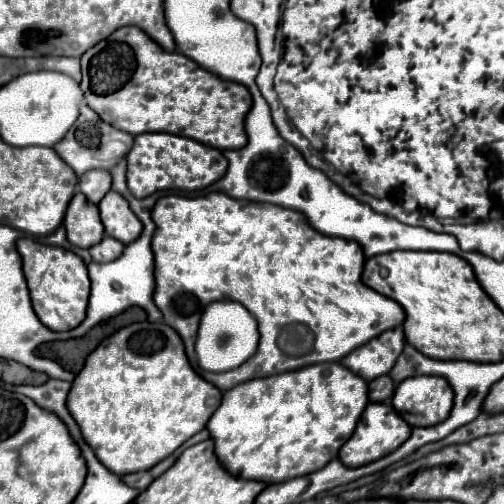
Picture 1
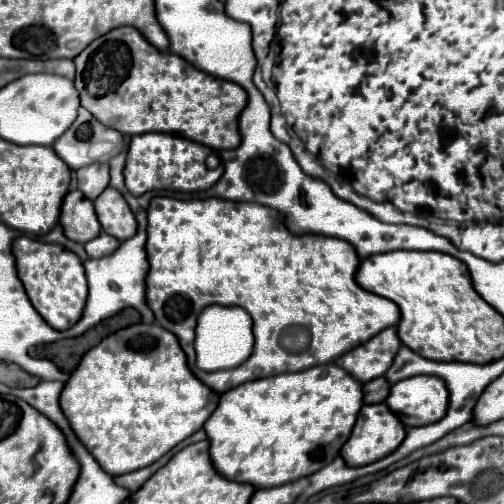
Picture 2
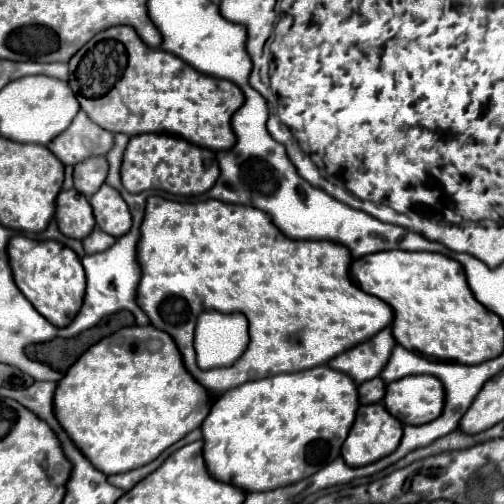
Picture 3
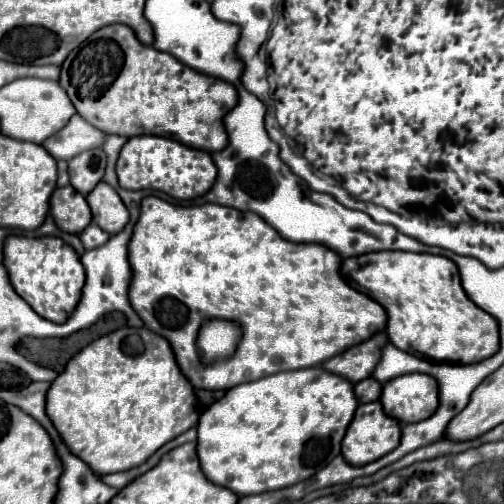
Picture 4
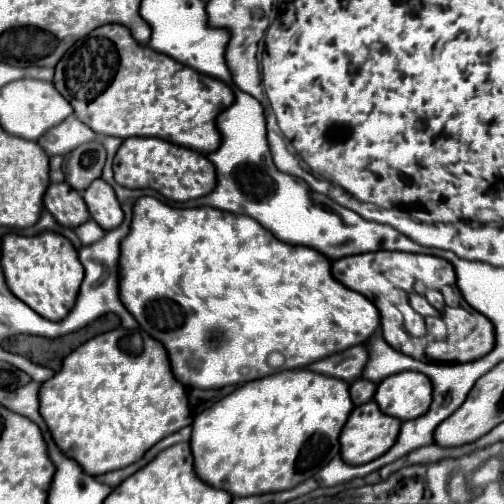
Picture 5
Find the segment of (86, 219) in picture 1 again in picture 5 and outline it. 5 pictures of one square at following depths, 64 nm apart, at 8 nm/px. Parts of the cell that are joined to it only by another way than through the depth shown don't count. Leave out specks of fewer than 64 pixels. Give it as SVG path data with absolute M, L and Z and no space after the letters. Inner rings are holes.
M66 182L50 184L44 192L42 204L56 218L56 222L68 228L76 228L88 218L88 210L80 192L76 192Z

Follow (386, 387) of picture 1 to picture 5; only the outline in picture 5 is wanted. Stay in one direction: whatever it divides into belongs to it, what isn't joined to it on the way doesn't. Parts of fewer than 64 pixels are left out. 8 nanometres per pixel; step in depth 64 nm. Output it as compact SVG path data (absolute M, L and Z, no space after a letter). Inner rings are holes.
M360 378L360 380L354 380L354 382L350 384L350 396L352 396L352 402L354 402L356 406L372 400L374 392L376 392L376 384L370 382L370 380Z

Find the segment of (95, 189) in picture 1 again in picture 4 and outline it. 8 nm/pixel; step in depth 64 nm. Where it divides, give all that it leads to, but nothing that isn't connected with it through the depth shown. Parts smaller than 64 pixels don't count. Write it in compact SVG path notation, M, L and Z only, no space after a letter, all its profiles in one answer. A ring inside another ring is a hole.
M102 148L80 152L80 156L74 156L72 160L68 160L70 184L80 194L86 196L102 180L104 168L106 168L106 154Z

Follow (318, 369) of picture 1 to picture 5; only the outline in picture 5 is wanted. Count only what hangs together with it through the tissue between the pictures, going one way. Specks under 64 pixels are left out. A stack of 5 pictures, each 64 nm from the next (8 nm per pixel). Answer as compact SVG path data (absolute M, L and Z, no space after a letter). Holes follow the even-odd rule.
M286 370L248 382L194 418L190 448L196 474L212 488L226 490L232 496L256 496L290 490L314 476L340 452L338 436L352 408L354 404L348 394L348 384L316 372Z

